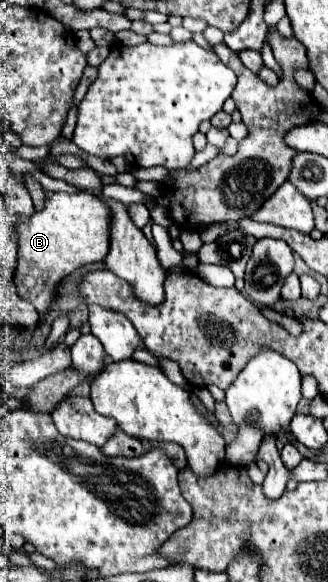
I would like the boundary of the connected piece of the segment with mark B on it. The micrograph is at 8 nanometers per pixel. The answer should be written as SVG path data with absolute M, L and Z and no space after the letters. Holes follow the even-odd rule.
M50 192L42 210L18 224L18 268L16 288L40 314L50 308L54 286L72 270L88 262L100 262L108 254L108 208L90 192ZM34 268L34 286L26 286Z

